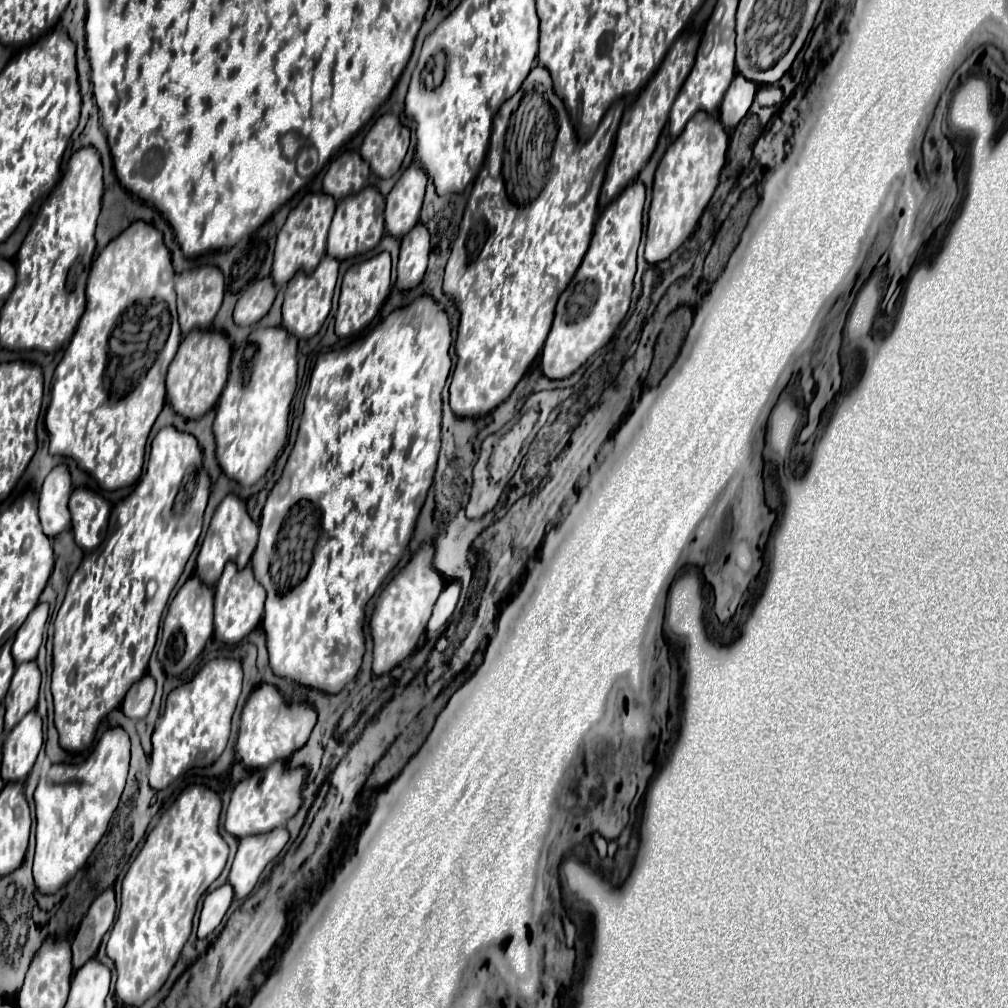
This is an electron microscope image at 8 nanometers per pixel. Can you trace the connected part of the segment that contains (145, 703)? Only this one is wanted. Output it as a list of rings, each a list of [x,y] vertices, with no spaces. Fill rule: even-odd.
[[[146,674],[142,678],[142,682],[136,682],[128,690],[128,694],[126,694],[124,702],[122,702],[122,712],[132,720],[144,718],[148,714],[150,706],[152,706],[154,692],[156,692],[156,682],[154,682],[154,678],[150,674]]]

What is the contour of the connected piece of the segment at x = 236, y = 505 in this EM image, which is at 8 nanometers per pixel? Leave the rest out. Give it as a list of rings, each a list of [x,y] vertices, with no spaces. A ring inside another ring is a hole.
[[[228,494],[222,500],[222,504],[218,506],[218,510],[214,512],[214,518],[206,532],[206,538],[204,538],[204,544],[200,548],[198,562],[196,562],[196,576],[206,586],[212,588],[218,582],[218,578],[222,576],[226,562],[234,562],[242,570],[250,562],[250,558],[256,550],[256,544],[258,544],[258,524],[248,516],[246,504],[238,496]]]

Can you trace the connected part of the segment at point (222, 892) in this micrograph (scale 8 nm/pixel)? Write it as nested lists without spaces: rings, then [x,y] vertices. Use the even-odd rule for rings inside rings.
[[[222,884],[220,888],[216,888],[204,898],[204,906],[200,912],[198,938],[206,938],[222,922],[226,910],[232,904],[232,898],[234,898],[234,890],[230,884]]]

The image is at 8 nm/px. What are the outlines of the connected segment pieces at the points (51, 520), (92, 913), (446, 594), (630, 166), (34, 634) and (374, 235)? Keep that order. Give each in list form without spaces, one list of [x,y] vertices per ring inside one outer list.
[[[66,464],[56,466],[44,480],[40,498],[40,522],[48,538],[56,538],[70,528],[72,518],[68,510],[68,498],[72,494],[72,482]]]
[[[110,888],[110,890],[104,890],[92,902],[86,918],[82,920],[82,926],[74,936],[74,942],[72,942],[74,972],[82,968],[90,958],[96,956],[102,936],[108,932],[108,928],[114,922],[114,914],[116,914],[116,900],[114,900],[114,890]]]
[[[458,582],[446,584],[446,588],[442,590],[440,598],[434,604],[434,612],[432,612],[432,618],[428,622],[428,636],[432,636],[450,618],[450,614],[456,608],[458,596],[460,596],[460,584]]]
[[[684,32],[674,46],[670,48],[670,52],[666,54],[660,70],[654,74],[654,78],[648,82],[648,86],[644,88],[644,92],[638,96],[638,100],[632,104],[632,108],[628,108],[622,116],[620,128],[618,128],[618,136],[616,136],[616,146],[612,152],[612,160],[606,172],[606,180],[602,186],[602,194],[600,194],[600,208],[606,208],[626,186],[630,186],[640,170],[648,164],[652,152],[656,150],[658,138],[662,134],[664,124],[668,122],[668,114],[670,108],[684,84],[684,80],[688,78],[692,66],[694,66],[694,56],[700,44],[700,36],[692,34],[692,32]]]
[[[38,604],[30,612],[26,622],[20,626],[20,630],[16,632],[16,640],[12,646],[12,656],[14,656],[16,666],[36,660],[40,644],[42,644],[46,620],[48,620],[48,604]]]
[[[366,188],[362,190],[362,194],[354,194],[354,198],[338,202],[334,222],[328,234],[328,254],[336,260],[366,254],[378,246],[382,236],[384,236],[384,196],[376,188]]]

